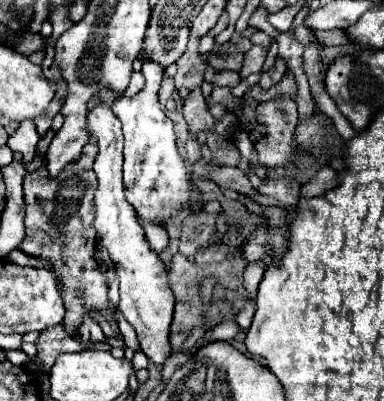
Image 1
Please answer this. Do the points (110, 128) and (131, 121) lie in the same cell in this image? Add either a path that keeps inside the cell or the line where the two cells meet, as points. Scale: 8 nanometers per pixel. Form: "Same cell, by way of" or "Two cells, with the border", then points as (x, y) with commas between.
Two cells, with the border (118, 95), (118, 98), (113, 100), (111, 109), (120, 119), (125, 136), (123, 145), (123, 185), (126, 198), (132, 205)

